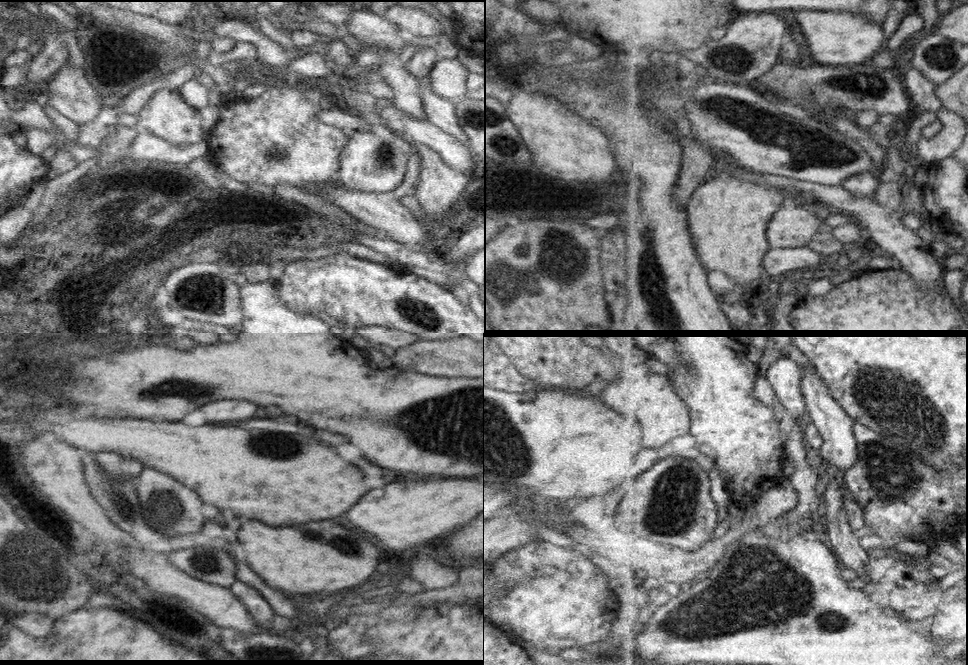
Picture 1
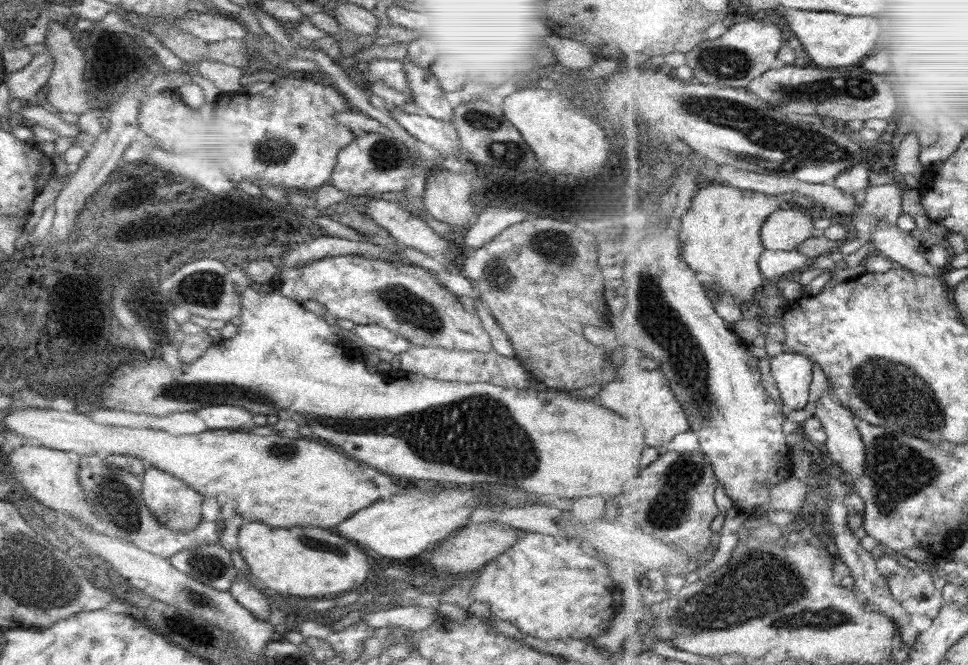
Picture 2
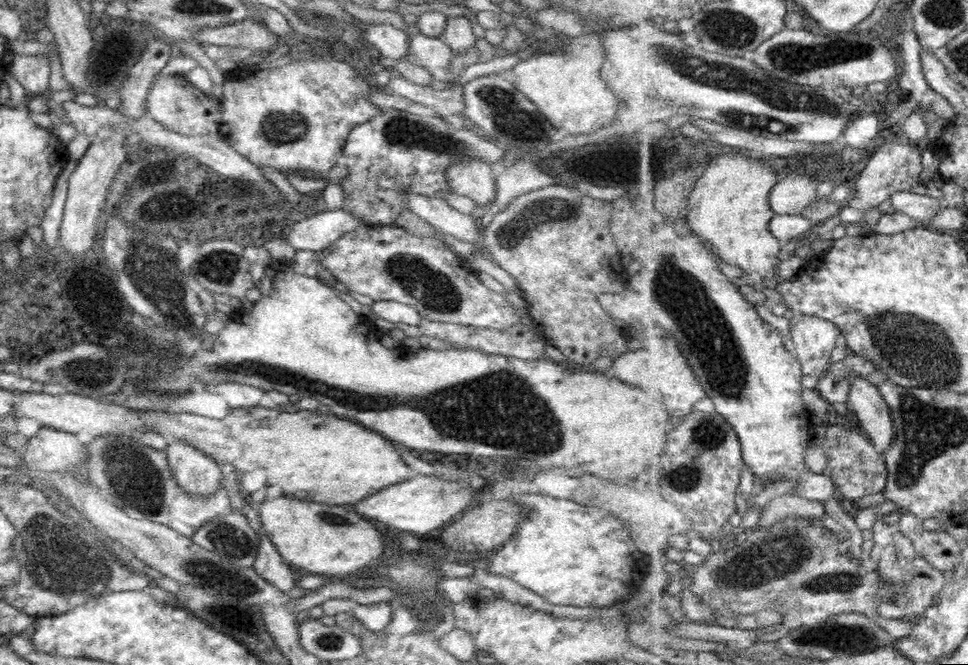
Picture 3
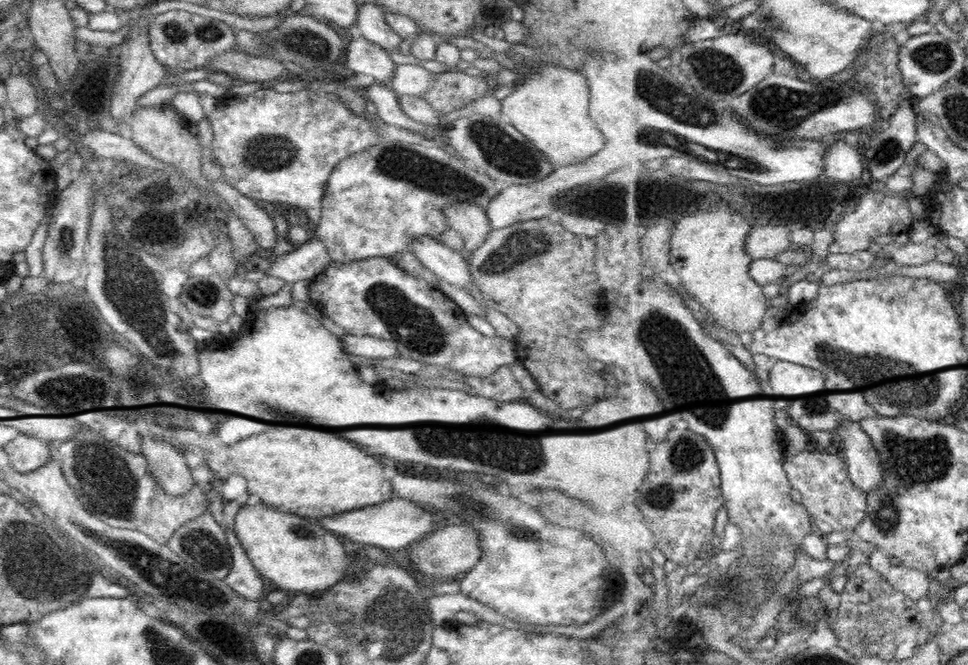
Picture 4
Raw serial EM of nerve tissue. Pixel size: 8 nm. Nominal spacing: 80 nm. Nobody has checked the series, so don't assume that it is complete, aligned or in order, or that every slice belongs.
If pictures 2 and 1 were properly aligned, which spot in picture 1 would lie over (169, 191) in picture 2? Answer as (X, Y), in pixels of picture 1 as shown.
(168, 193)

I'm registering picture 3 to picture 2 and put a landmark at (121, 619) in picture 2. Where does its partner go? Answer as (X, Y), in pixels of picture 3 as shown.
(147, 601)

